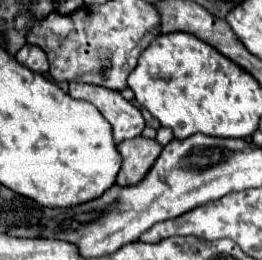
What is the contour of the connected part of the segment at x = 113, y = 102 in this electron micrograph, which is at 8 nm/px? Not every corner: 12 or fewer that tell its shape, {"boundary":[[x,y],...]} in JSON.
{"boundary":[[70,83],[112,125],[116,143],[142,135],[142,113],[118,91]]}

